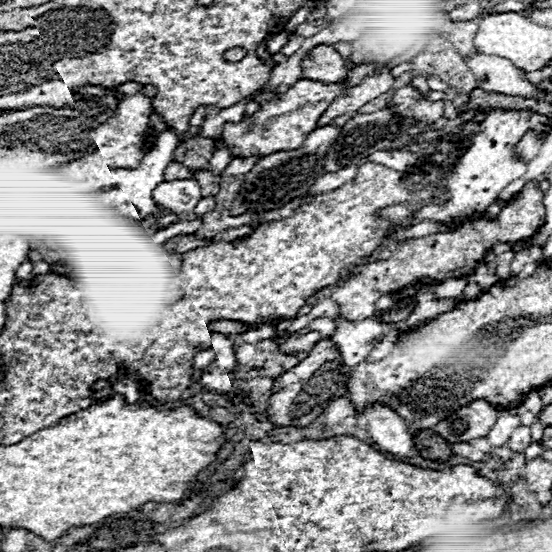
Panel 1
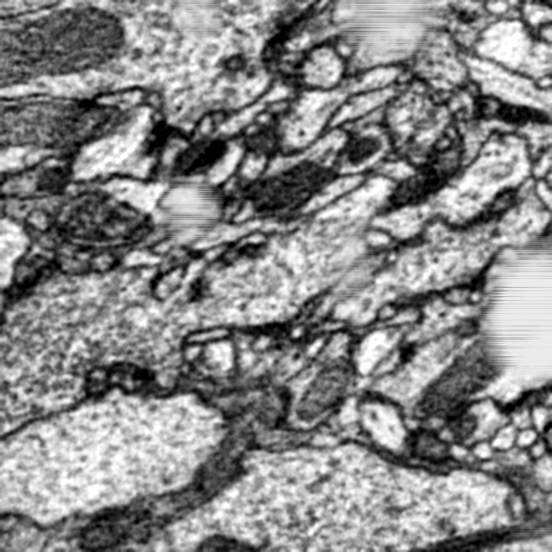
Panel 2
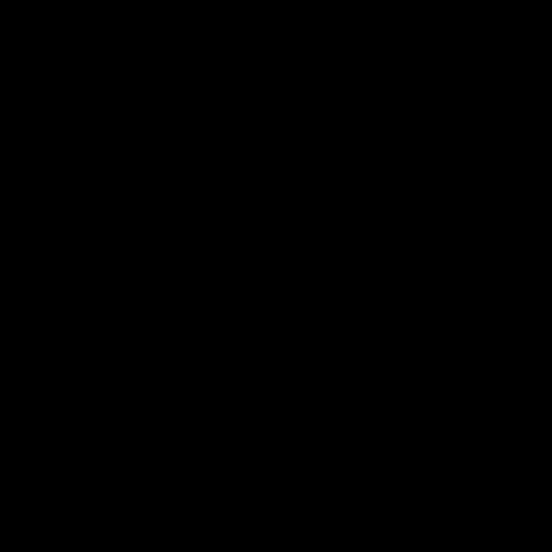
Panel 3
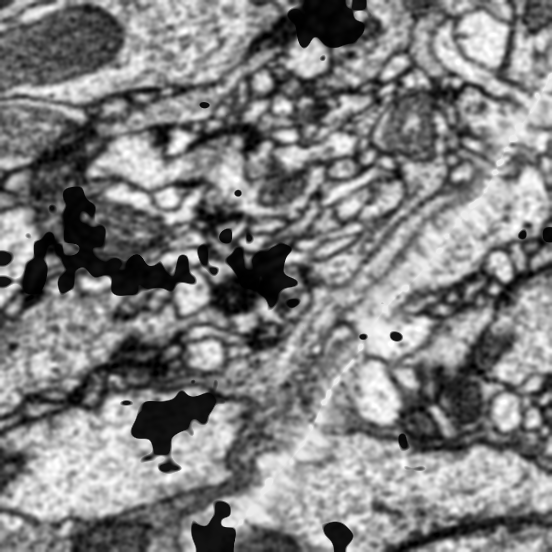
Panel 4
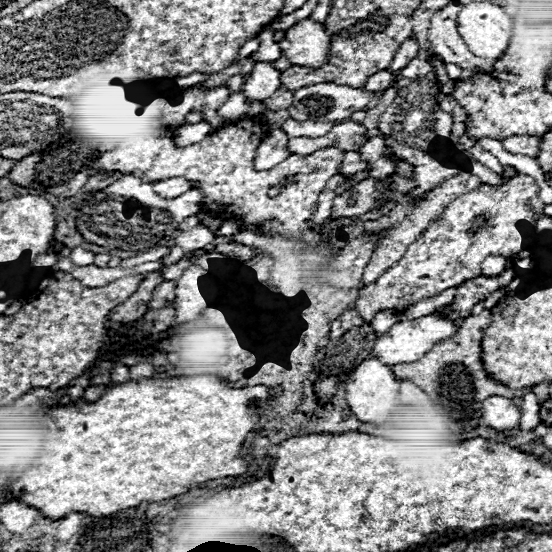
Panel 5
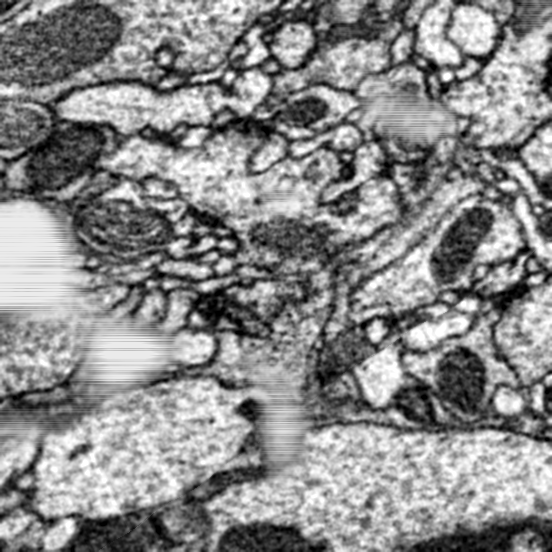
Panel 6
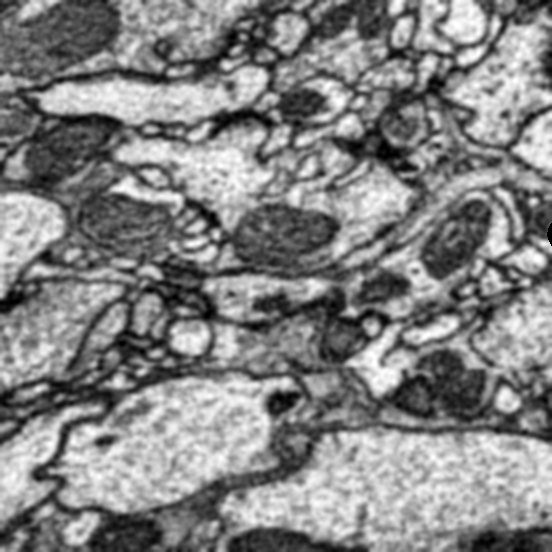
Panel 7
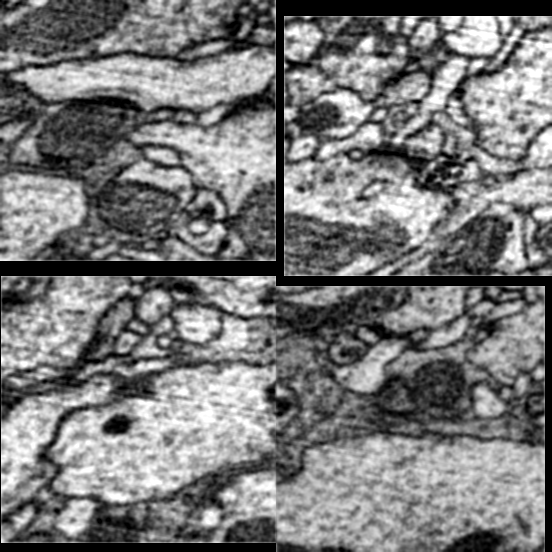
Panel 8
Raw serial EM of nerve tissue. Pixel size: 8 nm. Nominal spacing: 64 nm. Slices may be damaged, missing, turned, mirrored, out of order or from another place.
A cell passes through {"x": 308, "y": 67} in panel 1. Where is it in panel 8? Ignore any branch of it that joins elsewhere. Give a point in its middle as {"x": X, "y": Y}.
{"x": 299, "y": 41}

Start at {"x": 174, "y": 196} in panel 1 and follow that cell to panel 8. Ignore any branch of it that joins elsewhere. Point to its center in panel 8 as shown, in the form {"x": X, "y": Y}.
{"x": 164, "y": 156}

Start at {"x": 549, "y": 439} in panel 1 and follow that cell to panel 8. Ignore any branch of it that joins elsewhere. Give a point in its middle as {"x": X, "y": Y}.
{"x": 537, "y": 405}

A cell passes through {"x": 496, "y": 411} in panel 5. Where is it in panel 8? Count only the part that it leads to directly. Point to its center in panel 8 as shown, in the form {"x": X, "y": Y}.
{"x": 485, "y": 404}

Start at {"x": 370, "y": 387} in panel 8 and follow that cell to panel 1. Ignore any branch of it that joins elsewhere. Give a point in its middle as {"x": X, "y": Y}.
{"x": 390, "y": 432}

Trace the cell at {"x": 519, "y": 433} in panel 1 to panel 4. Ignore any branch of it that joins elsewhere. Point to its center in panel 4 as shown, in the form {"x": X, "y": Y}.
{"x": 533, "y": 418}

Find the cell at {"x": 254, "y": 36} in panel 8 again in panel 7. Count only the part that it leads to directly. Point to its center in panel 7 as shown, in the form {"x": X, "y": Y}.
{"x": 264, "y": 55}

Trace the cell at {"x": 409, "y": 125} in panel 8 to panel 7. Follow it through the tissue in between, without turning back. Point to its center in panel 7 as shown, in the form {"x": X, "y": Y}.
{"x": 427, "y": 67}

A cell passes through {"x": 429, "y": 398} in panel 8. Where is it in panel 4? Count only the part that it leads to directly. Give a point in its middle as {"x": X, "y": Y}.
{"x": 467, "y": 396}

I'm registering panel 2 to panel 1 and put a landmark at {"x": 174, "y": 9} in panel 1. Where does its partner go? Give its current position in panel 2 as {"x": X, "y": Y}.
{"x": 178, "y": 18}

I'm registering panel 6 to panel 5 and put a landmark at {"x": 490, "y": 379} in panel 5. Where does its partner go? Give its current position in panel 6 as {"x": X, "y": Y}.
{"x": 499, "y": 373}

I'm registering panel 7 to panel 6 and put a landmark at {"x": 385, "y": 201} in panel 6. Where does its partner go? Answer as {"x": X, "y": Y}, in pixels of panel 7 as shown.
{"x": 384, "y": 195}

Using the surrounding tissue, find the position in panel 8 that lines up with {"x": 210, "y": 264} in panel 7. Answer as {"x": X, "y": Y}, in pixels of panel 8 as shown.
{"x": 220, "y": 249}

